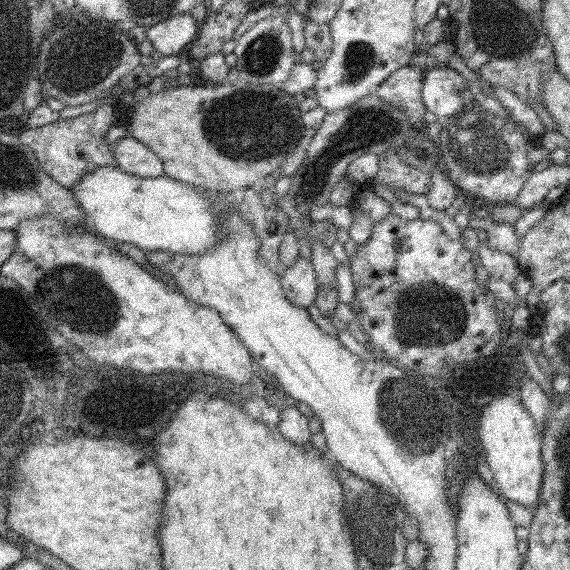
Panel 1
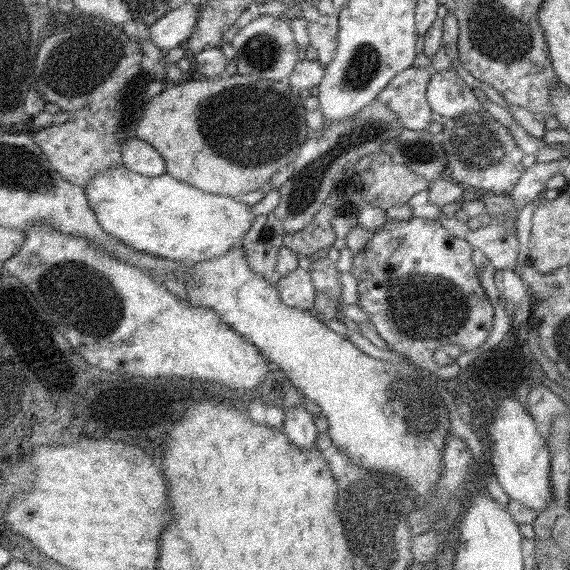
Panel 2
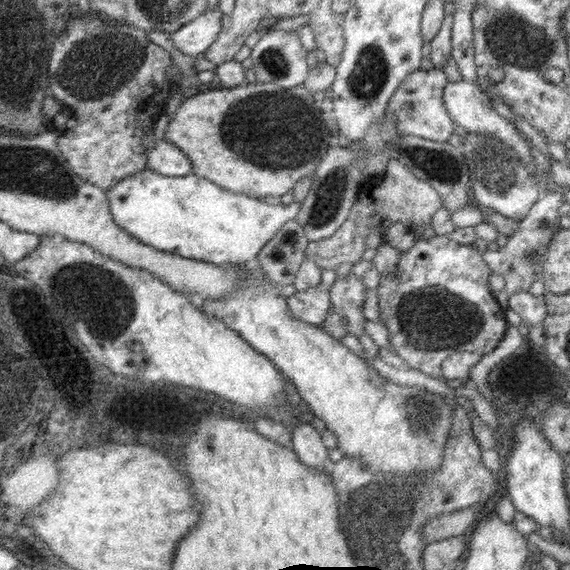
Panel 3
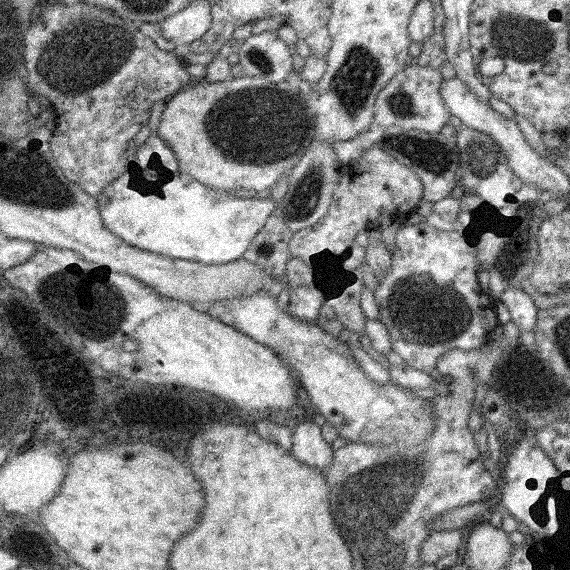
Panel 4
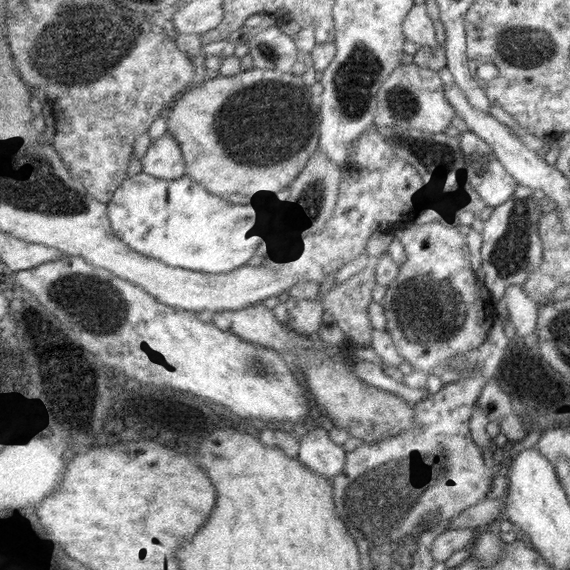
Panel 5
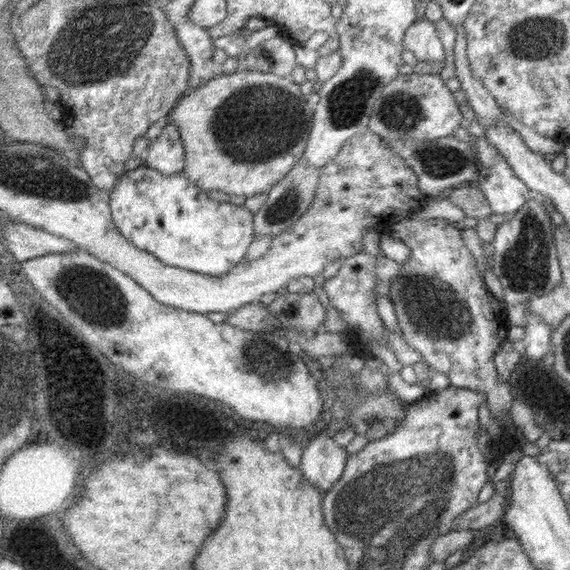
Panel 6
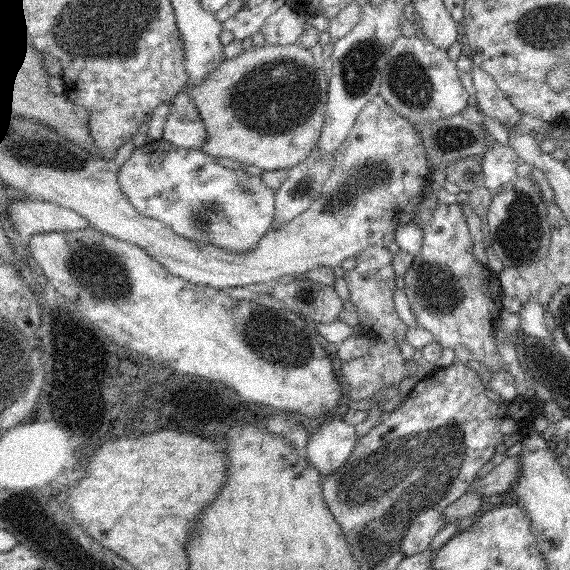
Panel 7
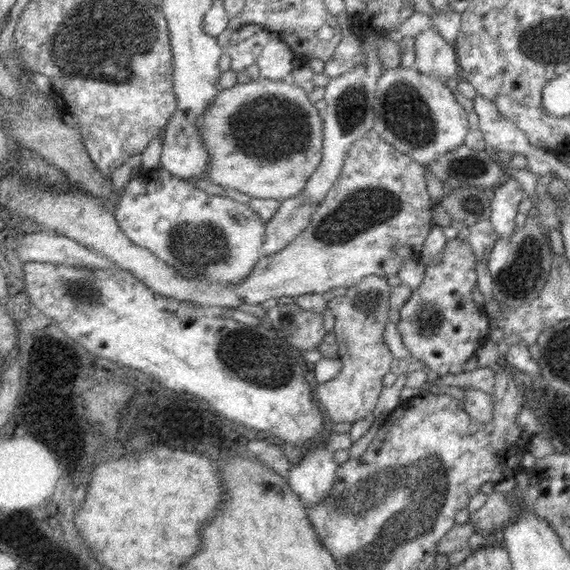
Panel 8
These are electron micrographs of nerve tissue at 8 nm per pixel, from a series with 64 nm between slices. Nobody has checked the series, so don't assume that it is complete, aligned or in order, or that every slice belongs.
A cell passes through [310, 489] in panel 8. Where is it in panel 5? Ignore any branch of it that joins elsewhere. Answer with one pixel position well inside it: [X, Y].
[321, 454]

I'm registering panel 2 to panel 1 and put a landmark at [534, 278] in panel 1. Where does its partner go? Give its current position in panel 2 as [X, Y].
[536, 266]

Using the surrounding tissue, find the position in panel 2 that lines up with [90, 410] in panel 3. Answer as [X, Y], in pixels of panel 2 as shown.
[81, 410]

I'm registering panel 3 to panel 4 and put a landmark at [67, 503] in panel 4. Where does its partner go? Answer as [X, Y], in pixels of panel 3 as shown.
[67, 507]

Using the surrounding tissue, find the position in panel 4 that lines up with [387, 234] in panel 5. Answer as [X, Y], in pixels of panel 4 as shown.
[383, 232]

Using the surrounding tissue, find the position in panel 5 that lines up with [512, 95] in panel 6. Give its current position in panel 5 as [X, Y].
[507, 99]

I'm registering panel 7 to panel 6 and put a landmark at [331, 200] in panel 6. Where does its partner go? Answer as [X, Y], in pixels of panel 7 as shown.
[350, 183]

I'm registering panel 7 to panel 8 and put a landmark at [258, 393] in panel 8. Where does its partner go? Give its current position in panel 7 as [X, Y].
[280, 376]

